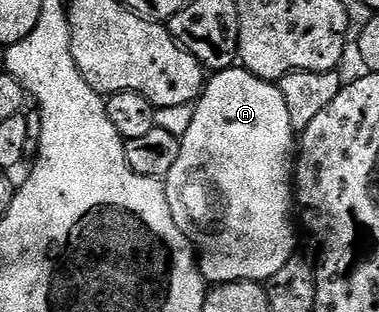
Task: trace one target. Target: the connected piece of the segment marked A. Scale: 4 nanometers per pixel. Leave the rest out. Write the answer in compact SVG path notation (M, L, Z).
M231 68L229 70L219 70L213 75L214 78L205 83L204 89L194 106L194 115L192 116L192 124L188 127L188 132L184 132L184 136L180 140L180 156L176 156L176 164L172 164L172 172L168 172L168 176L164 180L166 195L168 196L168 208L172 212L172 220L176 220L176 228L180 228L180 232L184 232L184 236L200 251L200 269L203 278L210 284L221 284L224 282L256 282L265 284L270 281L272 276L276 276L276 272L280 272L280 268L284 268L284 264L288 264L290 258L295 257L294 250L294 226L296 230L296 222L290 219L290 210L292 214L292 203L295 201L294 196L294 167L296 165L296 132L292 128L292 120L288 120L288 107L284 104L284 96L278 90L277 85L273 82L266 82L262 78L258 78L255 74L249 74L247 70L241 68Z

